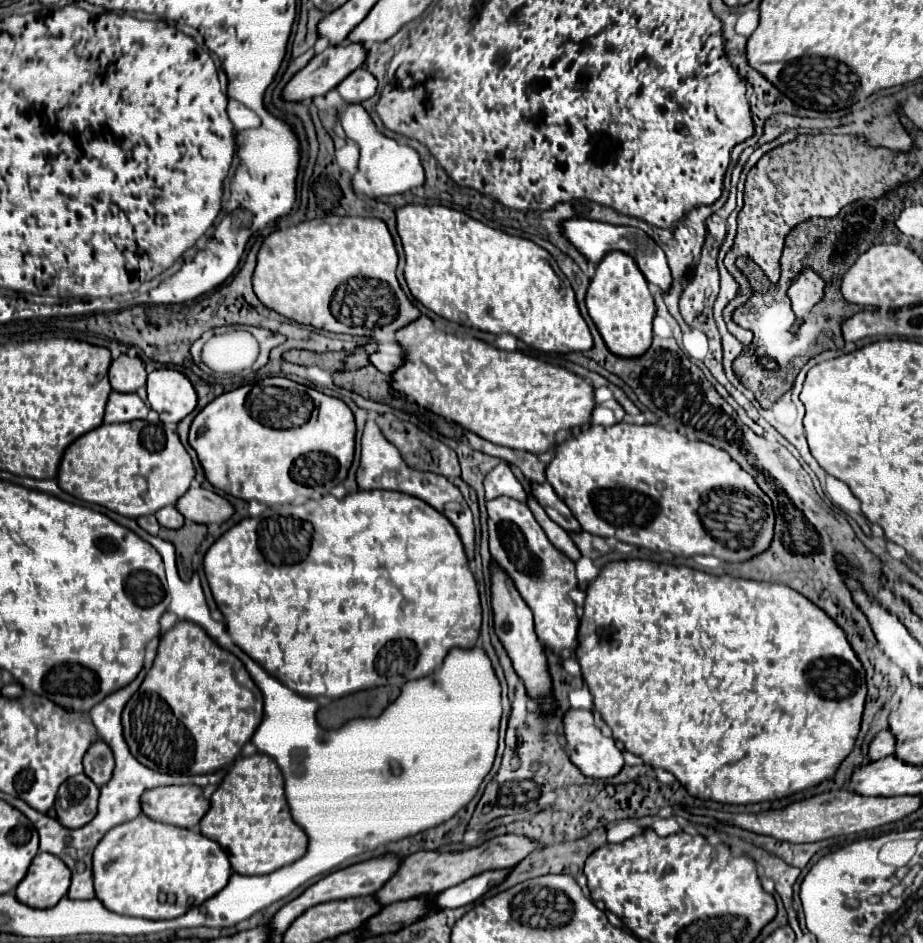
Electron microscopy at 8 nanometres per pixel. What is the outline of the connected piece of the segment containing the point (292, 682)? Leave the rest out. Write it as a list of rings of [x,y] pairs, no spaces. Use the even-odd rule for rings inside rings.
[[[359,490],[355,494],[347,494],[345,498],[337,500],[335,496],[325,496],[321,500],[311,500],[301,506],[279,504],[269,506],[257,518],[243,518],[239,524],[229,528],[205,554],[203,560],[205,576],[217,608],[225,616],[227,632],[231,634],[233,642],[261,668],[265,668],[271,676],[281,680],[293,692],[317,698],[343,698],[347,694],[369,690],[377,686],[401,686],[409,680],[417,680],[429,676],[443,664],[443,658],[451,648],[473,648],[479,638],[481,628],[481,604],[477,582],[469,572],[467,558],[463,552],[463,544],[455,532],[455,528],[429,504],[417,500],[415,496],[401,494],[401,492],[387,492],[387,490]]]

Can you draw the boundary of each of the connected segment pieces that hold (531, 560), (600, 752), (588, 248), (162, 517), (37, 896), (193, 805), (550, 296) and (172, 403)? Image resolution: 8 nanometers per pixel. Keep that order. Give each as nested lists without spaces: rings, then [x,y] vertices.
[[[497,498],[487,502],[487,514],[491,556],[513,578],[519,594],[531,608],[535,616],[537,638],[559,658],[563,656],[563,650],[575,650],[579,618],[575,614],[575,604],[569,598],[569,592],[577,588],[575,562],[549,542],[527,504],[509,498]]]
[[[569,708],[563,714],[563,734],[569,748],[569,760],[587,776],[587,778],[613,778],[623,768],[623,754],[615,746],[613,738],[605,738],[593,722],[589,710]]]
[[[567,220],[565,222],[565,236],[577,246],[577,250],[581,254],[585,254],[593,264],[601,262],[605,254],[613,252],[613,250],[619,250],[619,252],[625,252],[629,254],[635,264],[639,266],[639,270],[643,272],[643,276],[647,278],[647,282],[659,286],[663,292],[669,292],[671,288],[671,270],[667,266],[667,260],[665,260],[665,254],[663,250],[655,244],[653,238],[649,238],[643,230],[639,228],[631,228],[631,226],[613,226],[613,224],[605,224],[605,222],[593,222],[593,220]]]
[[[165,506],[165,508],[157,510],[155,518],[157,518],[159,524],[165,526],[165,528],[181,528],[183,522],[185,522],[185,518],[177,512],[175,506]]]
[[[37,854],[15,890],[19,902],[31,908],[55,906],[69,890],[69,870],[57,856]]]
[[[157,786],[141,796],[141,812],[157,822],[195,828],[205,812],[209,800],[199,786]]]
[[[407,204],[395,208],[397,234],[405,252],[405,280],[415,300],[435,314],[463,326],[491,334],[513,334],[539,352],[585,352],[593,346],[591,332],[577,308],[575,292],[569,290],[553,256],[535,242],[495,230],[471,216],[441,204]]]
[[[171,368],[149,374],[147,396],[151,410],[159,414],[161,422],[181,422],[197,406],[197,394],[187,376]]]

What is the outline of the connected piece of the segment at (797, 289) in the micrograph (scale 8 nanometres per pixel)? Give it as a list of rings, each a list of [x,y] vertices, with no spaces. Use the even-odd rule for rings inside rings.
[[[805,270],[803,276],[799,276],[795,284],[789,286],[787,292],[793,304],[793,312],[797,314],[799,320],[807,316],[815,304],[821,302],[823,288],[825,288],[825,282],[813,270]]]

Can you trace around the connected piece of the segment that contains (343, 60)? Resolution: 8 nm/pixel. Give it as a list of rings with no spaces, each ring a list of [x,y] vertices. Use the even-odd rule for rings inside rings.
[[[339,44],[339,46],[329,46],[325,52],[317,54],[303,70],[299,70],[289,84],[283,88],[281,98],[285,102],[303,102],[307,98],[317,98],[317,96],[325,96],[329,90],[333,90],[341,80],[345,80],[355,68],[363,66],[365,62],[365,48],[361,44]]]

